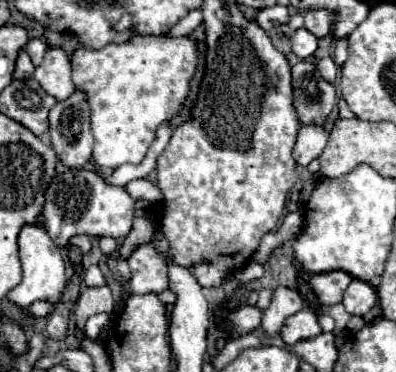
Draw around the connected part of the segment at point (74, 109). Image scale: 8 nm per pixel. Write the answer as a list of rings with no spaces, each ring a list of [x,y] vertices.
[[[74,91],[50,111],[50,139],[66,167],[84,167],[92,155],[90,105],[84,91]]]

